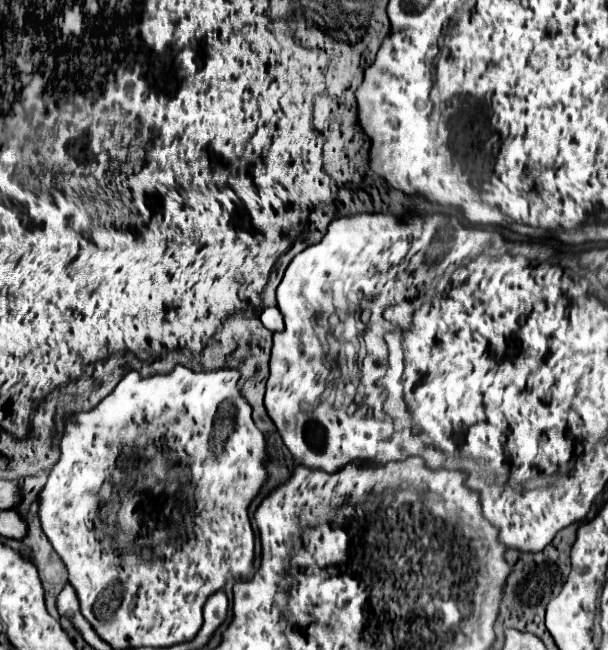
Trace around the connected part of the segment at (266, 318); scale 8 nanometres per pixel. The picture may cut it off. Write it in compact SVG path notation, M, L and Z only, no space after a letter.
M272 306L272 308L264 308L264 312L260 314L260 320L262 324L272 330L272 332L278 332L278 330L284 330L284 318L282 318L282 312Z

